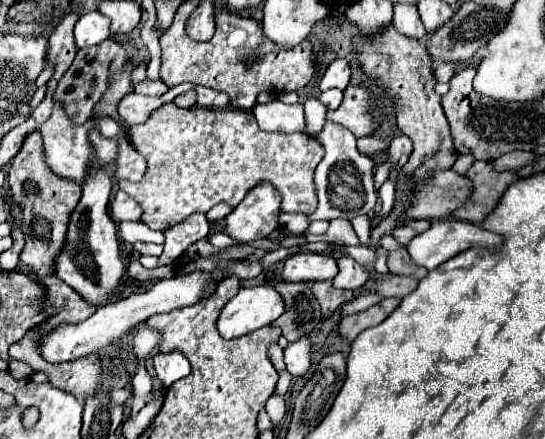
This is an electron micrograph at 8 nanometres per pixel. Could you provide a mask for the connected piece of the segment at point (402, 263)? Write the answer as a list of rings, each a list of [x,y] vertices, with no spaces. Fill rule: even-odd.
[[[405,247],[395,249],[395,251],[387,251],[387,267],[393,275],[413,275],[417,279],[423,279],[427,273],[423,267],[411,267]]]

